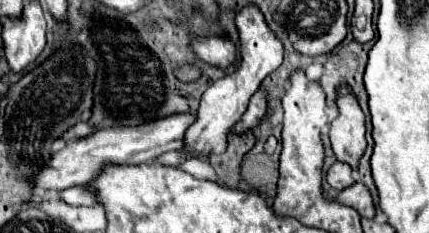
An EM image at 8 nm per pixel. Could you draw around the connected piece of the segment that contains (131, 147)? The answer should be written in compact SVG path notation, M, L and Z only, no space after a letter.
M171 115L145 123L139 127L111 127L95 131L77 143L65 145L61 151L51 155L45 169L35 175L35 187L43 189L69 189L75 185L87 185L95 179L107 165L141 165L151 163L155 157L167 151L177 151L183 147L183 133L195 121L195 115Z

